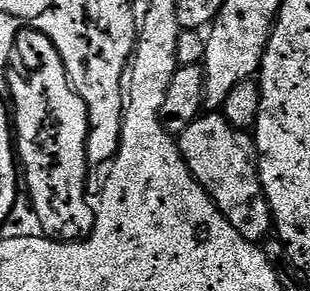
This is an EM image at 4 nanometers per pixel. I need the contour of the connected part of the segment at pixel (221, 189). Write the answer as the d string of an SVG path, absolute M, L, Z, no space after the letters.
M207 112L189 124L177 141L189 172L205 187L225 220L229 220L245 240L262 243L272 233L273 219L259 182L259 155L254 137L248 131L233 128L222 113Z

